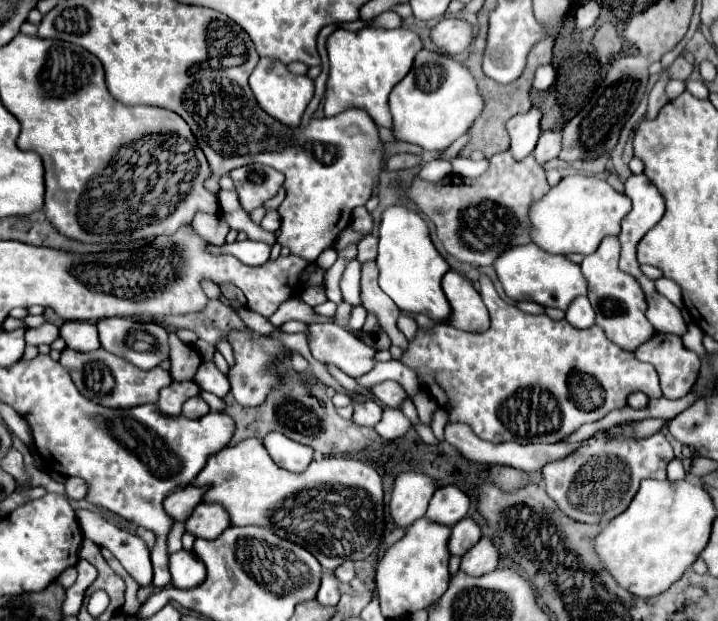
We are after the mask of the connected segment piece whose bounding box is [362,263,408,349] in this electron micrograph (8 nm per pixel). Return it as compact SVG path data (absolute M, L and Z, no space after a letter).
M364 263L362 265L362 307L366 311L372 311L378 315L380 327L390 335L394 345L406 349L408 339L396 327L396 317L400 311L392 303L392 299L380 289L378 275L380 275L380 269L376 263Z

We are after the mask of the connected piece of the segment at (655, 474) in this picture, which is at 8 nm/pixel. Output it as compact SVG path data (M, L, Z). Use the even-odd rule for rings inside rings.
M602 433L590 437L570 459L560 459L542 469L546 493L556 501L562 513L582 523L604 525L620 515L632 501L642 479L666 479L666 465L674 459L664 433L648 439L606 439Z

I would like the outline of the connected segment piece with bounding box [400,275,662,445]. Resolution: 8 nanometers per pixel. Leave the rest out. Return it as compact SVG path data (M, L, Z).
M480 275L480 297L484 299L488 311L490 311L490 329L484 331L484 333L466 333L462 329L456 329L452 325L436 325L436 327L430 327L430 329L418 329L414 339L408 343L408 349L402 353L400 357L400 363L404 363L406 367L410 367L416 375L418 375L418 381L420 385L436 399L436 403L448 413L448 423L464 423L464 425L470 425L472 431L484 439L484 441L516 441L516 443L558 443L562 441L564 437L572 435L582 423L592 423L592 421L598 421L602 419L604 415L608 415L610 411L614 409L622 409L624 405L628 405L628 395L630 393L636 393L636 391L642 391L646 393L648 399L660 399L662 397L662 391L660 391L660 383L658 383L658 375L654 371L654 367L650 367L650 363L638 363L632 353L620 349L618 345L610 343L604 335L604 331L596 325L588 327L588 329L576 329L572 327L570 323L566 323L566 319L560 319L560 321L552 321L546 313L542 315L530 315L530 313L524 313L520 311L516 305L510 305L506 303L504 299L500 299L500 295L496 293L492 281L486 277L486 275Z

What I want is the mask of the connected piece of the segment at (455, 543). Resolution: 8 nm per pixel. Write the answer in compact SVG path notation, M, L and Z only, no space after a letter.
M464 517L452 527L452 535L448 539L448 553L462 557L466 551L470 551L480 541L480 537L482 537L482 531L476 525L476 521Z

